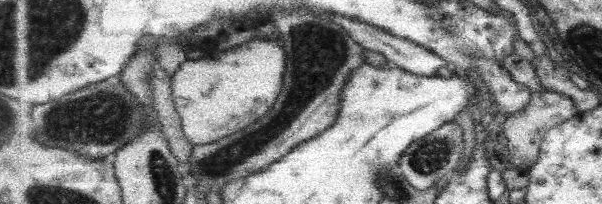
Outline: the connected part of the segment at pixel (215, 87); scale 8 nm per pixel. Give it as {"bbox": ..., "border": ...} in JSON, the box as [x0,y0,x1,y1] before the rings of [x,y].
{"bbox":[172,37,285,146],"border":[[[269,37],[242,43],[217,58],[183,61],[172,76],[172,91],[189,142],[194,146],[212,144],[261,120],[281,94],[285,60],[280,40]]]}

